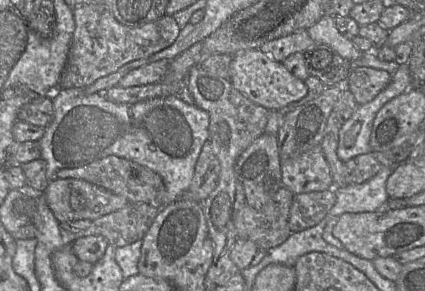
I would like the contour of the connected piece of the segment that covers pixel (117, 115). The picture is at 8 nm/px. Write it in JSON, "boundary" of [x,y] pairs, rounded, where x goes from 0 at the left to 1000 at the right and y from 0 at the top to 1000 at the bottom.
{"boundary":[[[134,302],[118,340],[127,368],[125,405],[89,488],[115,619],[132,612],[132,591],[141,581],[191,574],[268,533],[334,567],[376,601],[391,649],[388,704],[445,653],[461,557],[494,467],[494,402],[478,375],[407,330],[315,357],[271,354],[254,344],[245,323],[202,323],[200,306],[188,302]]]}

